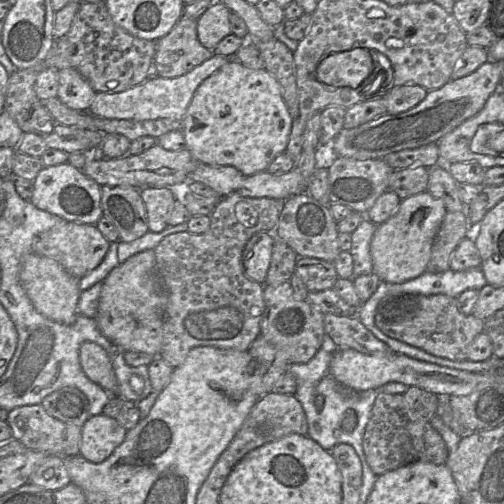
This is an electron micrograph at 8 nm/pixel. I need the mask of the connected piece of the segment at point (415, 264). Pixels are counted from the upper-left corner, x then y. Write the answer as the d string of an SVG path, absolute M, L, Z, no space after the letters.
M427 190L402 200L392 216L377 225L370 243L373 273L380 281L401 284L426 271L434 239L447 213L446 207Z

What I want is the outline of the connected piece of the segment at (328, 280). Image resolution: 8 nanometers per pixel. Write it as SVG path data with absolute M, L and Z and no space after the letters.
M309 257L298 258L295 273L310 292L331 289L338 278L334 263Z

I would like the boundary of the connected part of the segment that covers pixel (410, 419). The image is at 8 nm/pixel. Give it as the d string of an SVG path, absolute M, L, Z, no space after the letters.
M379 392L363 437L366 460L376 476L413 462L446 464L449 451L444 440L431 423L409 406L404 394Z

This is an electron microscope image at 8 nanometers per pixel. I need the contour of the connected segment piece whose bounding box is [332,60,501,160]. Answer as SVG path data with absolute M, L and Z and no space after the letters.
M489 60L474 72L451 79L439 89L428 91L420 103L405 112L385 113L355 128L342 128L332 140L332 148L339 157L367 160L383 159L388 154L404 149L436 143L465 120L480 112L490 95L499 89L500 82L499 63Z

